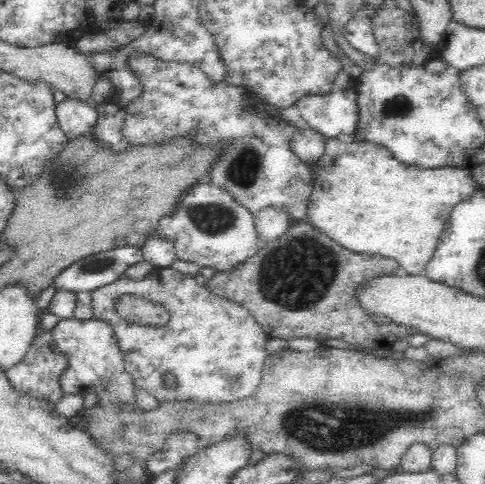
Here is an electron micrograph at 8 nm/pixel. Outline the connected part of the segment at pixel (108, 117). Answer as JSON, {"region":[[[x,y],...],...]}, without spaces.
{"region":[[[106,101],[99,106],[99,117],[96,125],[94,125],[91,135],[96,140],[108,144],[112,150],[121,150],[126,146],[130,146],[123,137],[121,137],[121,127],[123,124],[125,108],[119,106],[114,101]]]}

